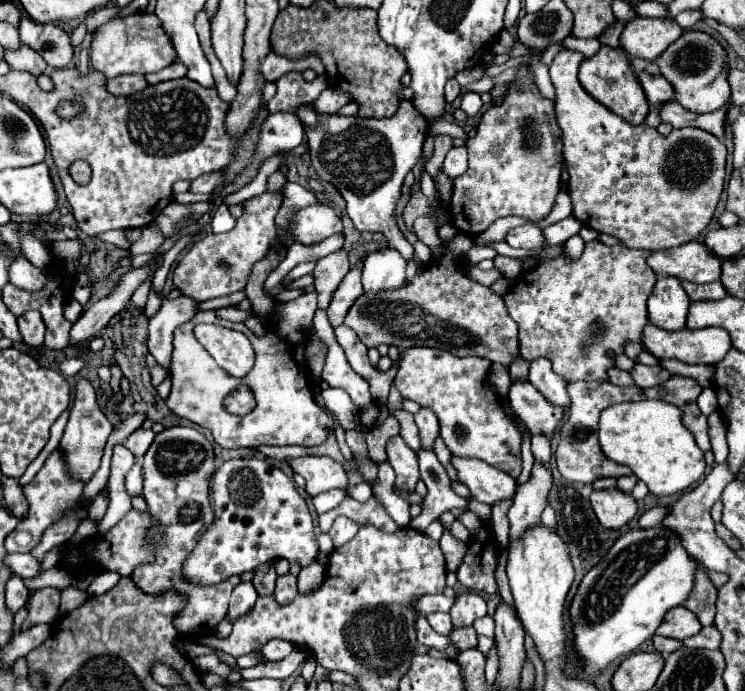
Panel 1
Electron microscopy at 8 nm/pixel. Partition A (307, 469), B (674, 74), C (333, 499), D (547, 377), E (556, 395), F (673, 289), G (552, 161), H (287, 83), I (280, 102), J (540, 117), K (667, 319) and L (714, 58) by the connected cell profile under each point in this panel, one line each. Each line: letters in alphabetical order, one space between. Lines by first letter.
A
B L
C
D E
F K
G J
H I

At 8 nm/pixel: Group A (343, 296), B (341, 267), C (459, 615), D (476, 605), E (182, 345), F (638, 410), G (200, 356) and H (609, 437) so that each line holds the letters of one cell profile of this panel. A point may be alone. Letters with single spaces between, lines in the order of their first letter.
A
B
C D
E G
F H

